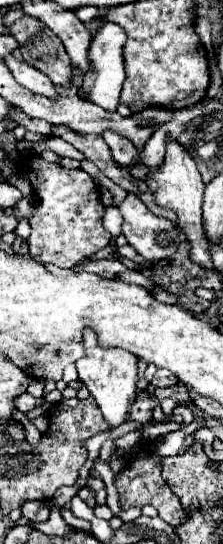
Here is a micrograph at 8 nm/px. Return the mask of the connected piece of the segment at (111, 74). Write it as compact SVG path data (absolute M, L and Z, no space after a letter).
M104 21L102 27L96 29L90 51L88 51L90 61L92 61L92 71L84 75L84 83L80 89L88 101L96 103L108 113L114 113L120 103L120 91L124 83L124 43L126 43L126 33L116 23Z

